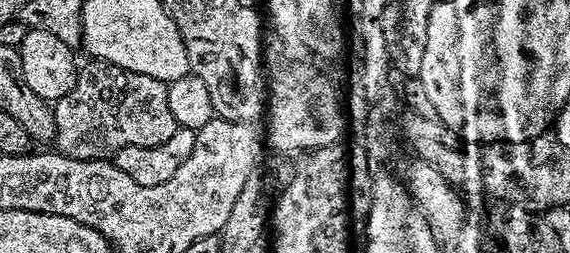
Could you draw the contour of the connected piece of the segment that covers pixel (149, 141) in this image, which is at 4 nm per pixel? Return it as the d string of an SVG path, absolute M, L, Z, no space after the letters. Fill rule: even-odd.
M90 63L77 74L75 86L58 101L53 102L54 132L53 144L63 157L77 161L100 161L107 156L106 149L117 151L131 145L132 147L156 147L168 143L174 132L179 129L168 107L167 84L149 75L134 74L132 71L105 63Z

